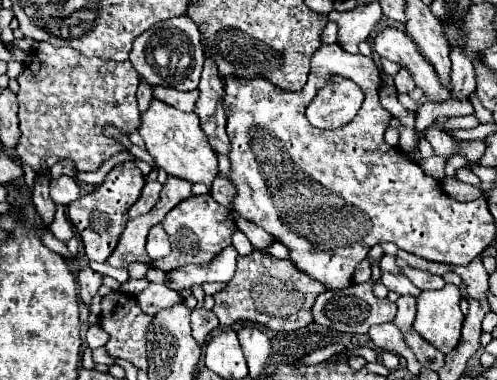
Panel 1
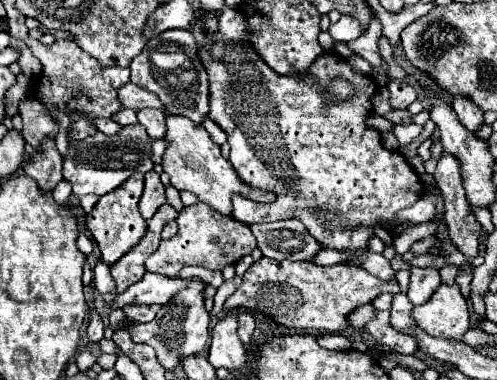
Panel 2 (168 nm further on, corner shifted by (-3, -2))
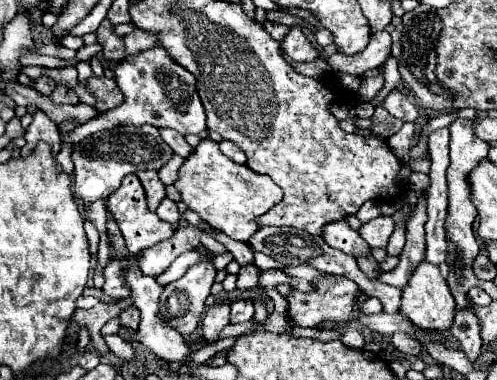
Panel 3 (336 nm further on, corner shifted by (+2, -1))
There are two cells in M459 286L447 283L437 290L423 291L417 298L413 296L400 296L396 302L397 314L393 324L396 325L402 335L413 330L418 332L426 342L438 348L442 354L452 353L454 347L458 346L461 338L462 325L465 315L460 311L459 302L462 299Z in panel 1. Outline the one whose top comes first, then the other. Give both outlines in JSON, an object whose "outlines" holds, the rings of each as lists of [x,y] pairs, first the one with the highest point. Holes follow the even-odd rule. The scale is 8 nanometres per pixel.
{"outlines":[[[[447,283],[437,290],[426,290],[417,296],[413,330],[442,354],[452,353],[461,338],[465,315],[460,311],[459,286]]],[[[400,296],[396,302],[397,314],[393,324],[396,325],[402,335],[413,329],[413,322],[417,312],[417,298],[413,296]]]]}

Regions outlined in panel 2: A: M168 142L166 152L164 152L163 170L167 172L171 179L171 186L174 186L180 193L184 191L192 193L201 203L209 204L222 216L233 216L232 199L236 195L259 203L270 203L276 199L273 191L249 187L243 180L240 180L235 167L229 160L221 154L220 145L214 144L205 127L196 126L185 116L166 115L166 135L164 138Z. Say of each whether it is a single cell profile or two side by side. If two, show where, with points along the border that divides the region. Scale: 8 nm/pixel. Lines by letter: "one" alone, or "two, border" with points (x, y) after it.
A: one

